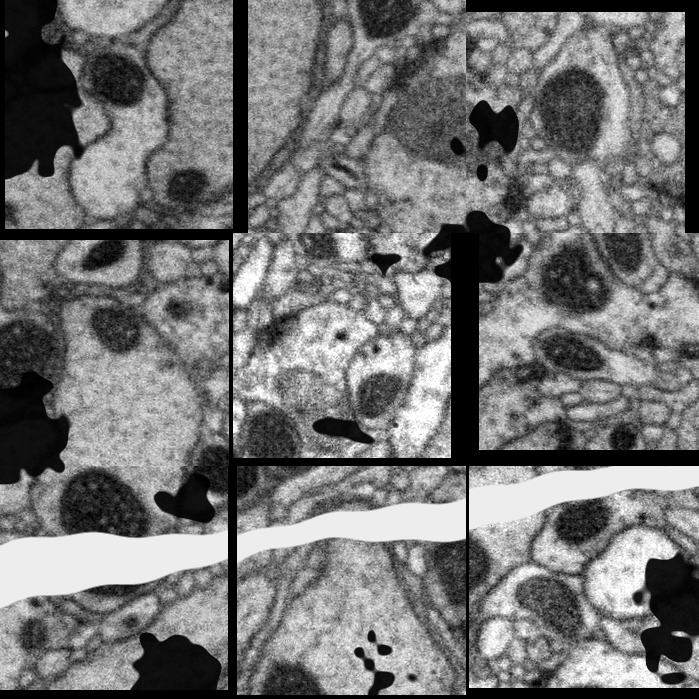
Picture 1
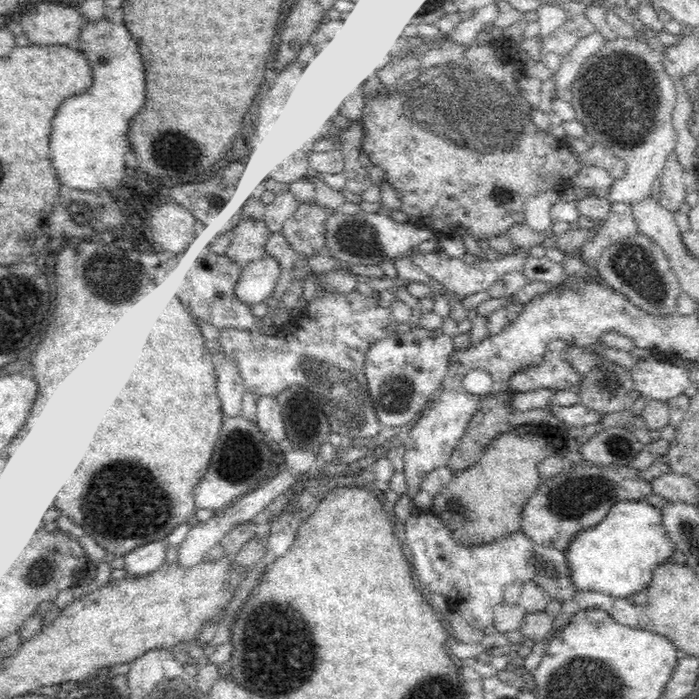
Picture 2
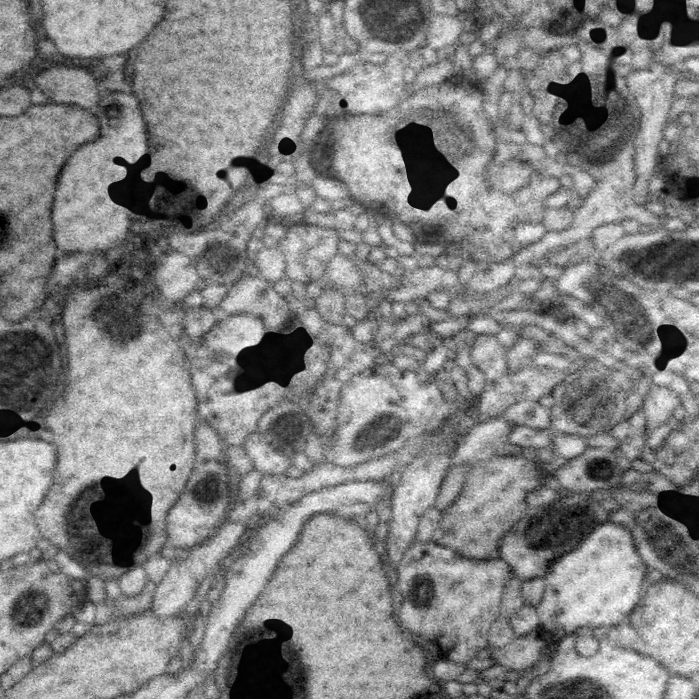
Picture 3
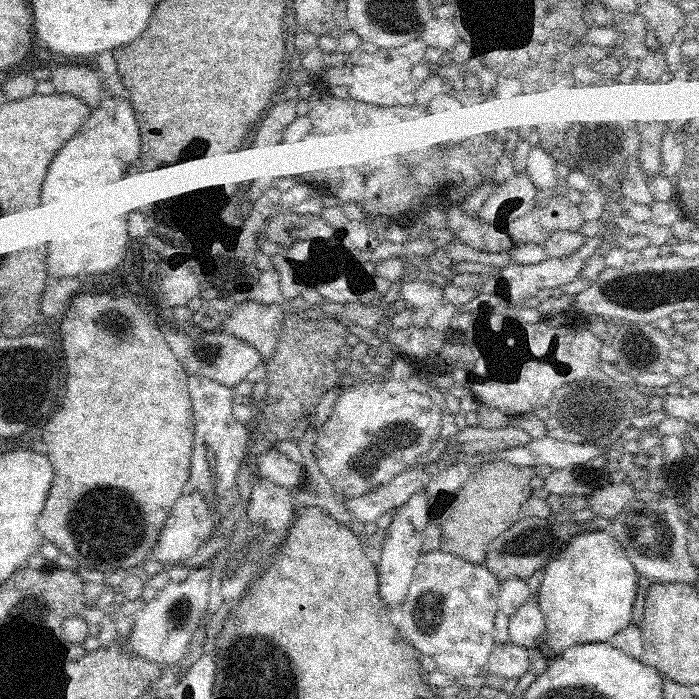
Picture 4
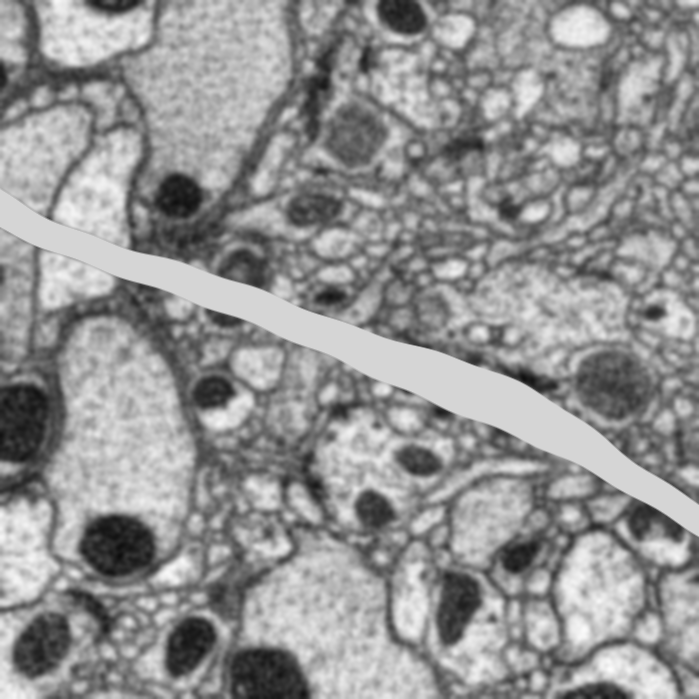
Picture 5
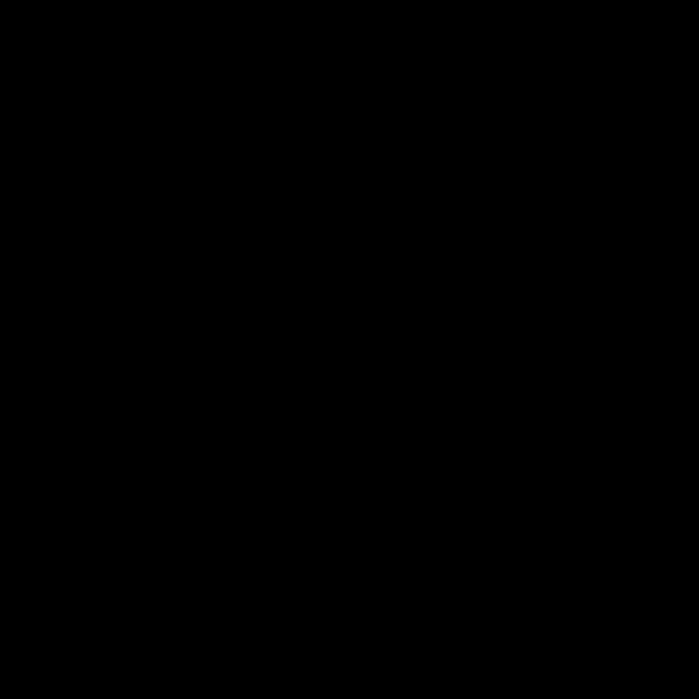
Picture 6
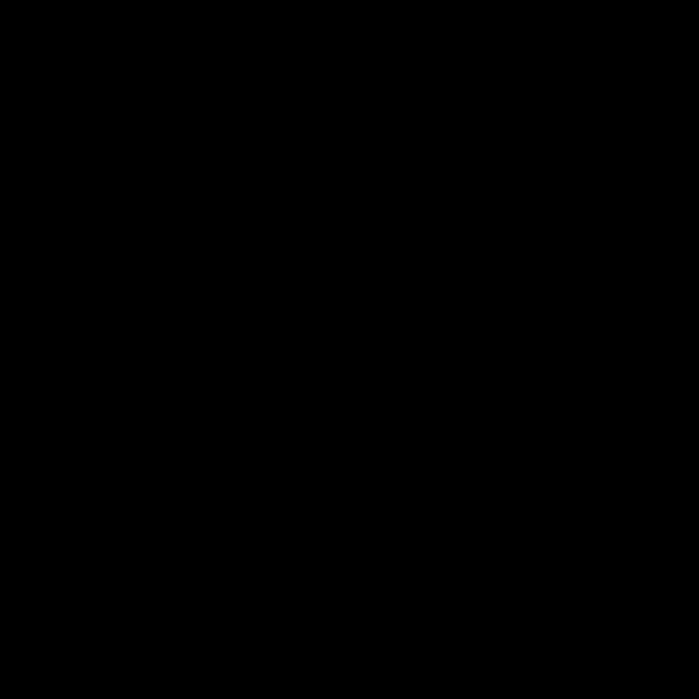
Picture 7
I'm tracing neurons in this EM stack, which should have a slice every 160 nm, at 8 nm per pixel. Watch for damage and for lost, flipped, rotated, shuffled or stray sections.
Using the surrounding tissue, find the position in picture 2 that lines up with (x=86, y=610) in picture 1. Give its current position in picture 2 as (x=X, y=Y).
(x=97, y=556)

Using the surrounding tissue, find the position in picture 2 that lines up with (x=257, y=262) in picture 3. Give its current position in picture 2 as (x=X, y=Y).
(x=261, y=220)

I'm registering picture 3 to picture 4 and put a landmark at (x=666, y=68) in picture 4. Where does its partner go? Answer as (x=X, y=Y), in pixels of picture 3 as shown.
(x=669, y=83)

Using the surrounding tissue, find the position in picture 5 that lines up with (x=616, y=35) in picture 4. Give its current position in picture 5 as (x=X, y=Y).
(x=633, y=11)

